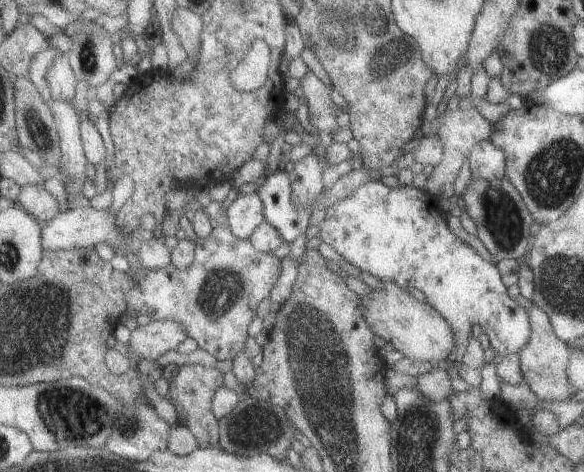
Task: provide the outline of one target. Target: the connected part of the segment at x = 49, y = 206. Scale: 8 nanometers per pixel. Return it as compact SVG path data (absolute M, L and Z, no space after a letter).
M28 184L20 187L18 203L26 208L40 223L52 221L60 215L58 199L41 185Z

